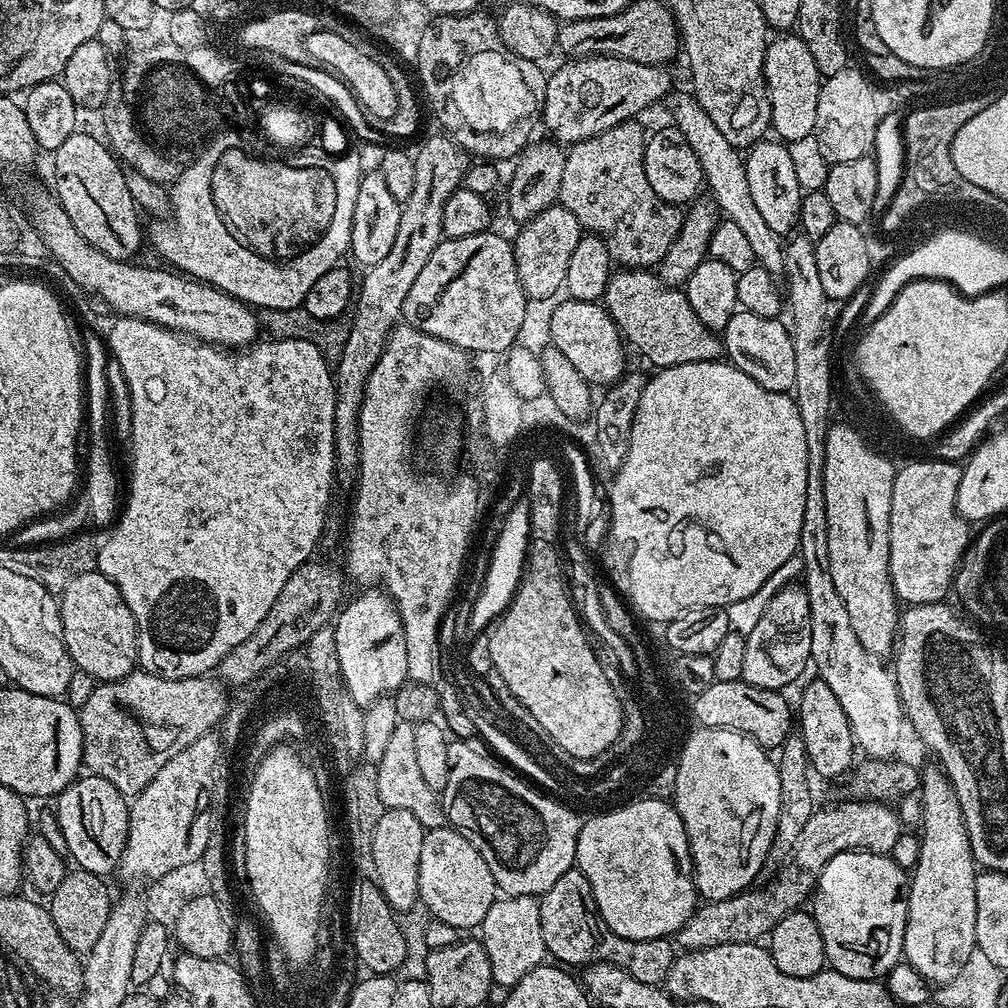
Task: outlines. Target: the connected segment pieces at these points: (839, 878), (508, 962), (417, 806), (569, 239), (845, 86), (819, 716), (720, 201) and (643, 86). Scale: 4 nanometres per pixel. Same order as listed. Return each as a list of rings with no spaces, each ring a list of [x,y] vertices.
[[[839,852],[822,870],[822,874],[816,880],[816,890],[810,900],[810,911],[818,930],[822,934],[824,943],[824,959],[830,965],[831,971],[838,974],[846,974],[846,978],[866,978],[867,980],[880,980],[887,977],[888,971],[895,964],[901,963],[904,954],[904,935],[906,934],[906,918],[908,917],[908,886],[910,876],[905,869],[893,862],[891,855],[879,856],[873,852]]]
[[[501,895],[486,910],[486,918],[479,926],[478,940],[489,956],[492,983],[513,988],[530,970],[545,963],[546,949],[542,938],[540,901],[534,896]]]
[[[398,722],[394,726],[394,735],[386,746],[386,755],[382,762],[376,765],[376,777],[378,778],[378,798],[382,798],[385,809],[410,810],[425,830],[429,828],[445,827],[446,817],[441,801],[432,793],[428,780],[424,777],[424,768],[420,765],[422,753],[414,750],[415,724]]]
[[[557,202],[542,210],[542,214],[528,221],[519,231],[512,240],[514,266],[518,266],[518,282],[522,282],[522,290],[529,301],[548,300],[556,291],[559,293],[563,289],[574,246],[578,246],[582,235],[578,218],[574,218],[570,210]]]
[[[849,66],[821,83],[812,138],[816,140],[818,152],[827,165],[852,162],[869,155],[878,123],[886,113],[896,110],[892,88],[876,83],[863,74],[855,66]]]
[[[819,678],[812,681],[804,688],[798,704],[798,735],[804,739],[808,762],[813,773],[825,776],[828,780],[836,780],[849,775],[854,764],[852,750],[854,741],[852,728],[842,705],[838,702],[837,695],[830,690],[826,682]]]
[[[687,95],[671,97],[671,100],[673,99],[671,123],[683,134],[686,142],[690,142],[694,154],[698,154],[698,162],[704,171],[707,191],[712,191],[712,196],[716,199],[715,207],[721,213],[724,211],[723,215],[726,219],[736,223],[746,233],[746,239],[750,241],[750,247],[754,249],[756,263],[761,264],[767,272],[783,273],[785,245],[782,243],[781,237],[776,236],[774,230],[770,230],[770,226],[766,226],[765,220],[762,219],[762,213],[754,206],[754,197],[750,195],[750,185],[746,182],[744,156],[741,149],[730,146],[730,142],[726,142],[726,137],[718,131],[718,126],[714,126],[714,122],[710,122],[710,114],[706,114],[706,110],[702,110],[695,95]]]
[[[603,55],[572,58],[564,63],[566,64],[556,72],[549,73],[542,109],[543,127],[545,124],[547,130],[553,135],[551,137],[564,146],[588,140],[614,126],[626,123],[627,120],[636,120],[639,112],[646,111],[651,104],[658,103],[664,95],[667,97],[673,91],[671,90],[672,76],[667,72],[669,69],[664,66],[643,65],[642,62],[628,61],[626,58]]]

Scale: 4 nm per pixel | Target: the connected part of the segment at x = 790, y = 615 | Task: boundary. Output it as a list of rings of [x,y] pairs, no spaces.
[[[787,586],[774,594],[769,605],[762,613],[758,626],[744,636],[746,642],[746,659],[742,662],[740,679],[745,680],[750,686],[759,688],[787,689],[787,684],[792,684],[808,668],[811,661],[811,622],[810,603],[803,587]]]

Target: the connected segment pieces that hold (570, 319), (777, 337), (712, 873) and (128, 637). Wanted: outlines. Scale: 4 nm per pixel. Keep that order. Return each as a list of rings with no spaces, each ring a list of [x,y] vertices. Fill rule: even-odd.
[[[564,298],[564,301],[548,316],[548,336],[551,347],[558,349],[572,363],[578,374],[593,386],[611,386],[624,375],[625,341],[620,335],[607,308],[600,302],[582,302]]]
[[[737,310],[722,330],[722,348],[732,365],[750,374],[758,386],[791,393],[795,386],[795,352],[789,325],[782,321],[780,318],[758,318],[758,314]]]
[[[700,728],[688,738],[680,750],[680,790],[674,798],[674,807],[686,830],[697,893],[708,902],[725,900],[745,891],[753,883],[751,880],[761,875],[768,859],[780,809],[776,760],[768,757],[771,755],[758,742],[734,730]]]
[[[99,570],[82,574],[59,597],[64,645],[73,665],[93,681],[121,680],[138,668],[136,623],[118,586]]]

